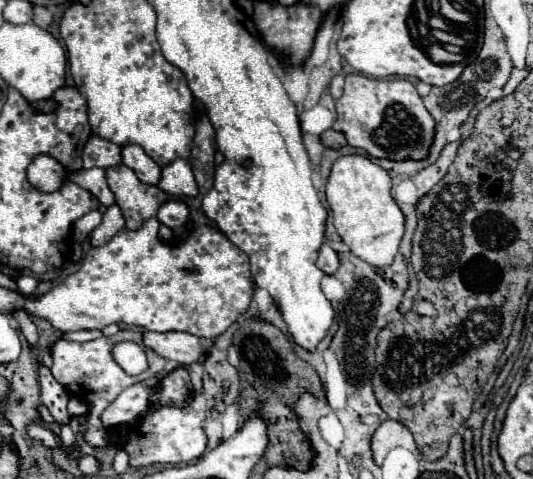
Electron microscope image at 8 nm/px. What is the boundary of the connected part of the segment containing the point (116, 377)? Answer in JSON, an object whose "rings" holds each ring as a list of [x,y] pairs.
{"rings":[[[119,330],[115,336],[109,336],[109,338],[99,338],[99,340],[91,340],[91,342],[85,342],[85,344],[79,344],[79,342],[71,342],[71,340],[63,340],[59,338],[57,342],[53,342],[53,348],[51,348],[51,354],[53,354],[53,366],[51,366],[51,374],[55,376],[55,380],[65,386],[65,390],[79,398],[79,400],[85,400],[89,404],[89,412],[87,412],[87,430],[85,430],[85,442],[91,444],[93,448],[103,448],[103,446],[109,446],[109,444],[115,444],[115,436],[111,434],[109,428],[103,426],[101,422],[101,414],[105,412],[105,408],[123,392],[123,388],[129,388],[137,382],[143,382],[147,378],[151,378],[153,374],[159,374],[165,370],[165,364],[167,360],[161,358],[159,354],[155,354],[151,348],[147,348],[147,358],[149,358],[149,368],[139,374],[139,376],[129,376],[111,356],[111,348],[117,344],[117,342],[123,342],[123,340],[133,340],[137,342],[141,348],[143,348],[143,332],[141,330]]]}

